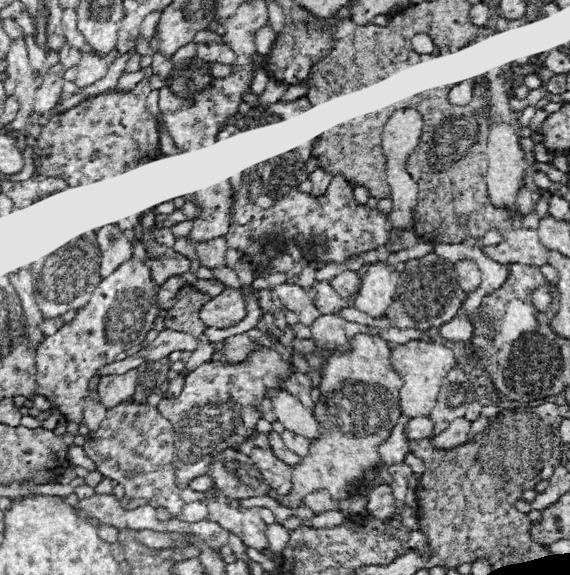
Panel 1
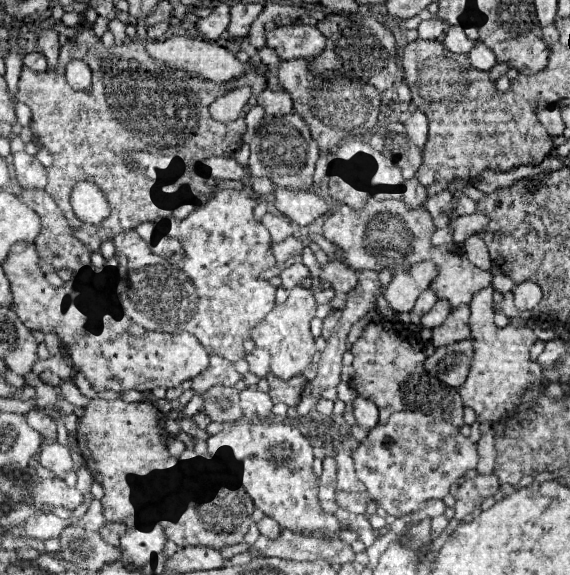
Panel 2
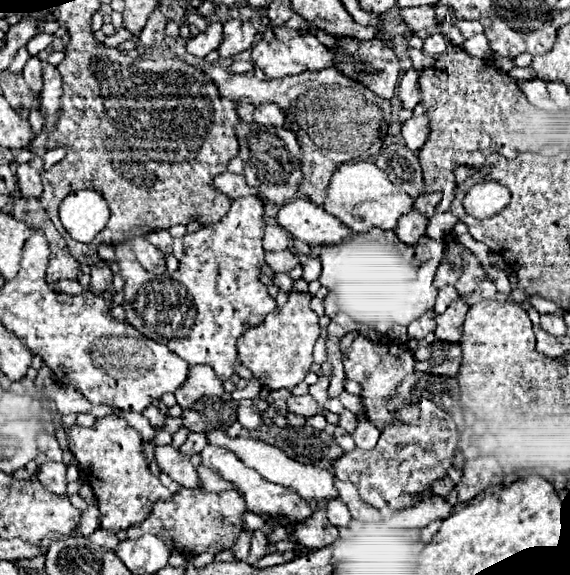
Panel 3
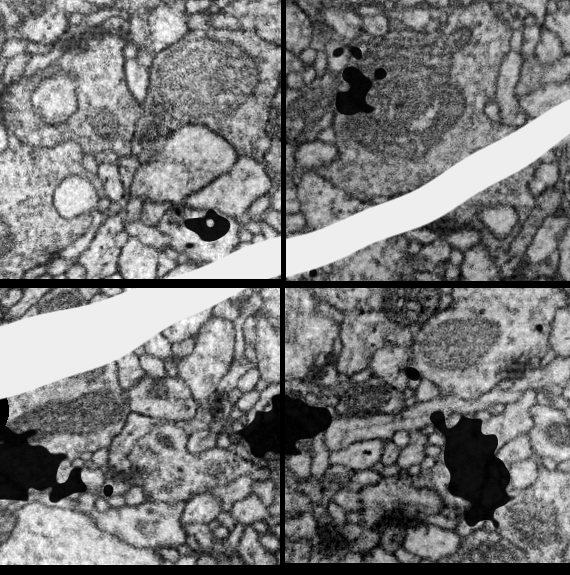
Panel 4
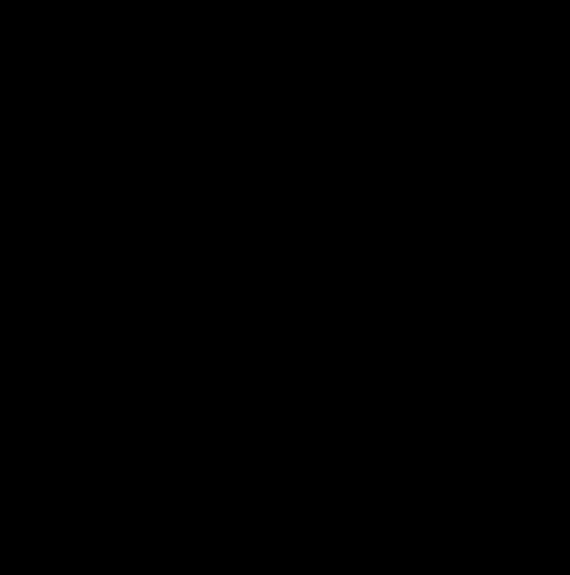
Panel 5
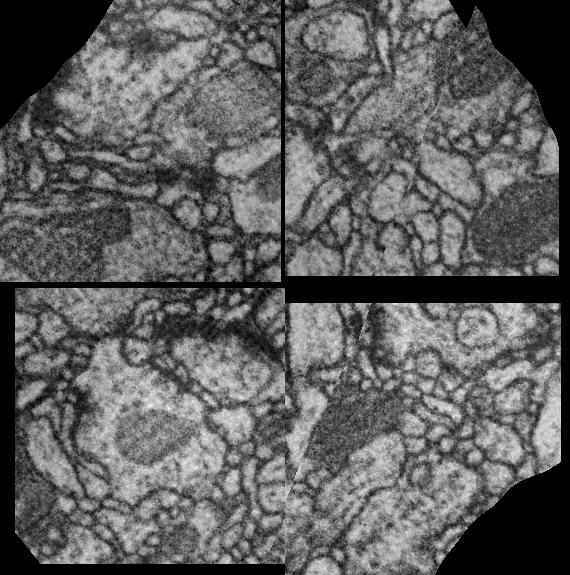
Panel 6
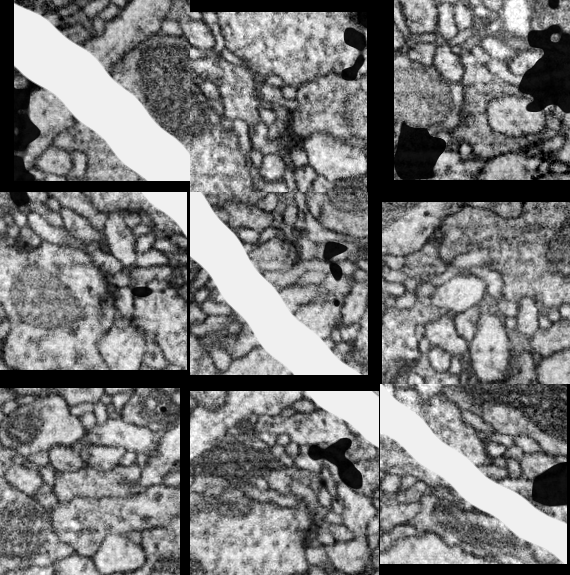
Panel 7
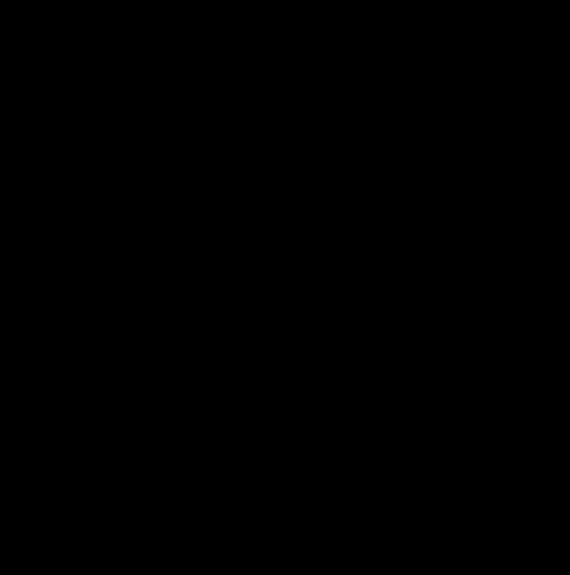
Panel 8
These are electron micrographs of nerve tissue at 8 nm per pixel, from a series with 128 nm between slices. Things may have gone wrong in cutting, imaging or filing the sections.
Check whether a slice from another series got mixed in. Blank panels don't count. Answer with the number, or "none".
none

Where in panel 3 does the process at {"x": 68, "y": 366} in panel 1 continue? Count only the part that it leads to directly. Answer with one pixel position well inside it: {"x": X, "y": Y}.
{"x": 263, "y": 497}

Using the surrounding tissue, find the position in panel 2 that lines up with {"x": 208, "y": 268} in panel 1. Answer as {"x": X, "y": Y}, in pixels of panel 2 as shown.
{"x": 246, "y": 366}

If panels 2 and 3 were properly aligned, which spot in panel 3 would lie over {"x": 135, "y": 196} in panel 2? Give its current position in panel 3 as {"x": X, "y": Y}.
{"x": 133, "y": 210}

